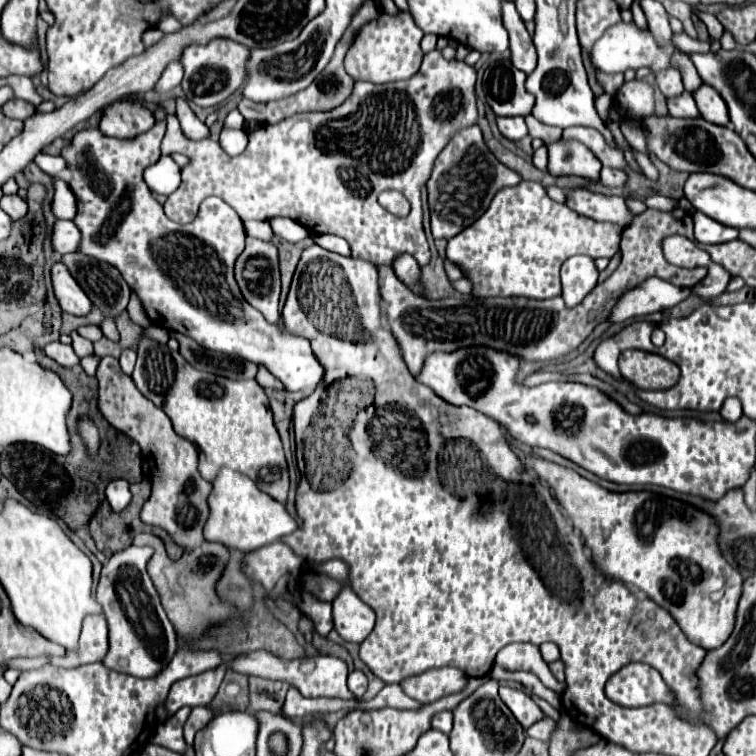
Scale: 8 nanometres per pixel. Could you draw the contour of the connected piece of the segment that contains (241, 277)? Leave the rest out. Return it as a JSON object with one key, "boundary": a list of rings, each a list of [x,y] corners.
{"boundary":[[[245,237],[245,249],[235,261],[235,279],[243,297],[259,309],[269,323],[279,321],[279,293],[281,293],[281,273],[279,273],[279,251],[273,243],[255,237]]]}

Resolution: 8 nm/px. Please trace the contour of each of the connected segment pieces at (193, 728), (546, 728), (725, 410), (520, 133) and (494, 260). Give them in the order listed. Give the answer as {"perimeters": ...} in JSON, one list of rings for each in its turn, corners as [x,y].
{"perimeters":[[[[195,707],[195,709],[191,711],[187,723],[185,723],[185,743],[191,745],[195,733],[197,733],[201,727],[205,727],[211,719],[213,719],[213,711],[209,711],[207,707]]],[[[543,717],[541,721],[537,721],[533,727],[529,727],[526,733],[529,737],[541,739],[541,741],[551,741],[551,735],[555,733],[555,721],[551,717]]],[[[729,397],[729,399],[725,399],[725,403],[723,403],[723,407],[721,407],[719,413],[723,415],[725,421],[739,421],[739,419],[743,417],[741,401],[739,401],[737,397]]],[[[497,117],[497,125],[499,125],[499,131],[511,141],[519,141],[529,135],[523,117]]],[[[521,181],[517,187],[501,189],[489,209],[465,231],[449,239],[447,259],[460,266],[463,275],[473,285],[476,297],[531,297],[531,299],[547,299],[561,295],[561,279],[559,269],[565,259],[571,255],[589,255],[593,259],[607,257],[611,259],[619,251],[621,229],[613,223],[599,223],[585,215],[575,213],[567,205],[555,203],[549,199],[547,189],[541,183]]]]}

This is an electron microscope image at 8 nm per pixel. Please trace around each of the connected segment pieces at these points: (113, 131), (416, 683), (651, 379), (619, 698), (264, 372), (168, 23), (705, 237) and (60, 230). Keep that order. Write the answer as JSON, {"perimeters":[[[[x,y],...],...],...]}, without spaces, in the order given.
{"perimeters":[[[[117,101],[105,109],[99,131],[109,137],[133,139],[153,127],[155,119],[149,109],[131,101]]],[[[431,669],[427,673],[403,679],[401,687],[405,695],[421,703],[431,703],[445,695],[463,691],[467,683],[469,677],[461,669]]],[[[629,349],[621,355],[623,377],[639,389],[669,389],[679,379],[679,367],[659,353]]],[[[629,663],[617,671],[605,685],[607,697],[624,707],[643,707],[651,703],[673,703],[673,693],[654,668]]],[[[259,367],[259,373],[257,373],[257,383],[261,387],[271,387],[271,389],[283,389],[283,383],[273,377],[273,373],[267,369],[267,367]]],[[[163,15],[161,19],[165,19],[165,21],[161,21],[161,23],[157,25],[157,29],[161,29],[163,33],[177,33],[177,31],[181,31],[179,21],[177,21],[177,19],[171,19],[171,15]]],[[[695,211],[693,221],[695,221],[695,239],[699,243],[727,243],[739,237],[737,229],[721,225],[701,211]]],[[[57,221],[53,227],[53,247],[57,255],[77,251],[81,243],[81,231],[73,221]]]]}

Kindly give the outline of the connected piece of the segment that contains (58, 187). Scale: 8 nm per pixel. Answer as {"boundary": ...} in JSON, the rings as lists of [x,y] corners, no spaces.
{"boundary":[[[55,179],[55,197],[53,213],[57,219],[73,219],[77,215],[77,199],[67,181]]]}

